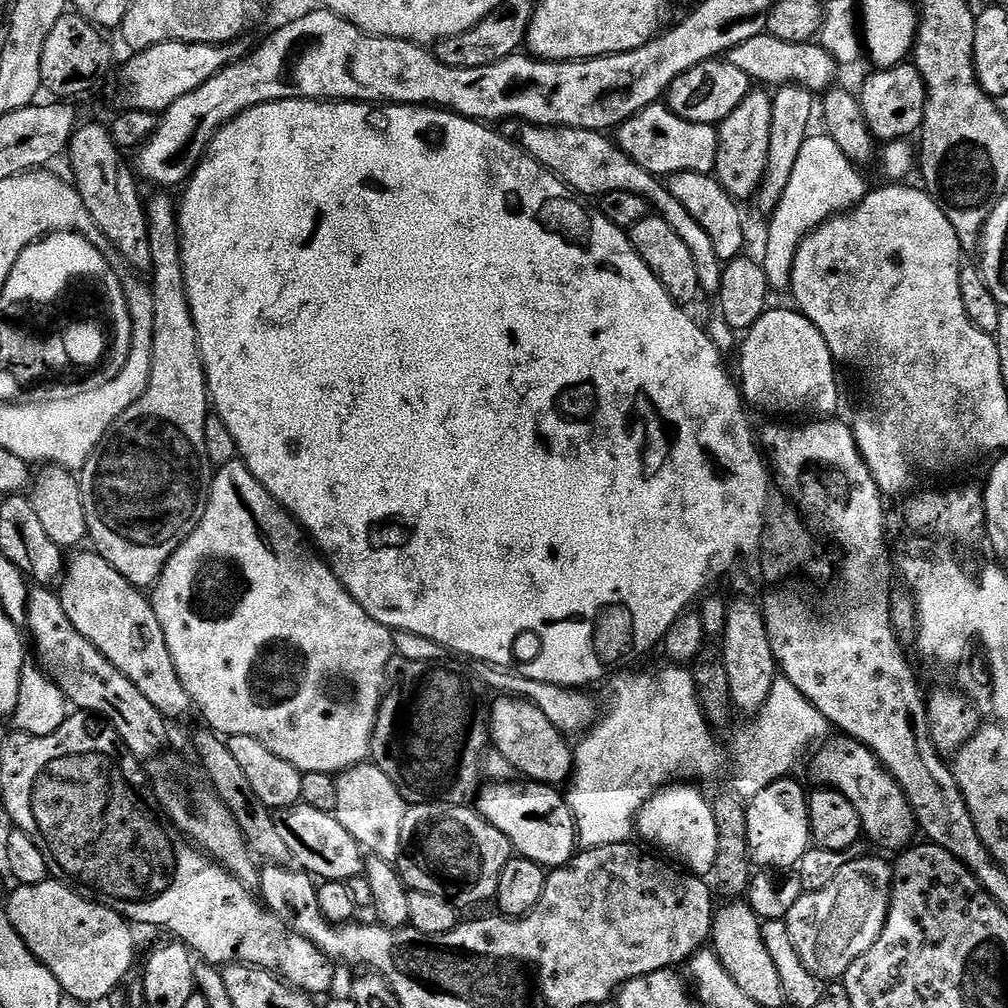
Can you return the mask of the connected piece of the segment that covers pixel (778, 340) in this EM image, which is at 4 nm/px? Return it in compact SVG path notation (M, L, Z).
M794 308L767 309L743 338L741 395L751 409L768 414L810 414L818 418L832 418L839 413L838 366L821 331L802 312Z

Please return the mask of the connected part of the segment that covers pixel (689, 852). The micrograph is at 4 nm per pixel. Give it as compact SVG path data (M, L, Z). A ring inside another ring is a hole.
M688 782L665 786L645 804L638 817L638 836L648 844L660 843L672 856L677 856L689 873L704 878L712 872L719 856L721 842L715 814L709 797L699 792L699 787Z

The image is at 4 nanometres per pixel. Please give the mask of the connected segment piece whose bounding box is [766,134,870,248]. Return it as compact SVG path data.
M826 134L819 135L809 135L798 154L798 162L794 162L794 174L790 174L786 192L782 194L778 206L771 209L772 221L768 224L767 244L788 244L784 236L788 236L788 228L792 228L792 232L796 232L792 245L797 248L815 228L841 212L849 212L869 191L870 184L864 181L860 173L863 171L838 148L838 142Z

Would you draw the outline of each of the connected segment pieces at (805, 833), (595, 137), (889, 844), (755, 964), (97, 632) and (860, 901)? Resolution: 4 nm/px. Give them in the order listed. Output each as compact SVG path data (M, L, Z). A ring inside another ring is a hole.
M785 778L766 786L747 803L745 830L751 863L760 870L788 870L799 865L813 847L812 827L808 817L809 793L796 778Z
M506 120L502 124L502 134L516 144L524 153L533 156L546 170L553 172L563 184L573 192L579 192L585 198L603 198L612 192L633 192L646 198L649 205L666 222L670 222L674 234L690 246L690 254L694 257L694 266L698 269L700 291L705 297L715 297L720 290L725 265L720 262L714 251L714 242L710 242L710 234L705 225L698 223L694 214L670 194L667 183L661 177L650 174L650 170L642 170L638 162L631 160L620 149L615 139L603 132L591 132L581 128L555 128L541 124L528 124L525 120Z
M833 739L825 743L811 757L812 776L817 780L817 785L840 792L846 797L858 814L865 837L869 836L874 843L881 844L884 848L907 849L913 843L912 835L917 835L918 825L906 794L867 746L857 740L836 739L840 740Z
M736 900L724 905L726 906L717 913L715 911L712 916L713 951L726 966L726 970L733 973L738 986L747 991L747 996L754 998L760 1005L765 1005L768 996L766 985L770 982L766 971L771 971L772 959L765 950L765 942L761 934L762 922L751 905L745 901ZM750 970L752 975L750 975Z
M92 550L67 561L66 571L58 584L59 588L58 603L62 606L66 618L74 622L78 634L86 637L131 684L136 686L142 692L142 698L150 702L150 706L154 706L164 718L184 716L188 708L190 712L193 707L192 699L188 697L178 678L176 667L170 658L170 650L166 646L166 638L162 634L162 626L154 614L149 597L143 591L130 583L108 560Z
M855 858L842 866L841 872L826 889L818 892L805 891L804 895L798 898L786 919L790 938L794 938L794 950L798 950L798 956L802 958L810 974L825 982L839 981L850 970L853 962L859 956L867 954L870 946L874 946L888 917L890 892L884 889L884 884L891 884L893 879L894 868L887 859L880 858L876 864L862 864Z

